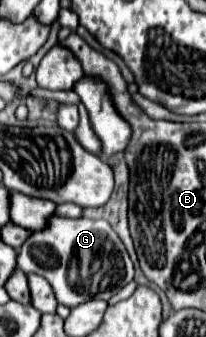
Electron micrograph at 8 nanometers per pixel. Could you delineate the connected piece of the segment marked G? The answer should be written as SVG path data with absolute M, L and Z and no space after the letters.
M51 215L49 225L33 231L17 251L17 267L49 281L55 297L65 307L77 307L89 299L109 299L133 281L133 261L125 245L105 219L69 219Z

